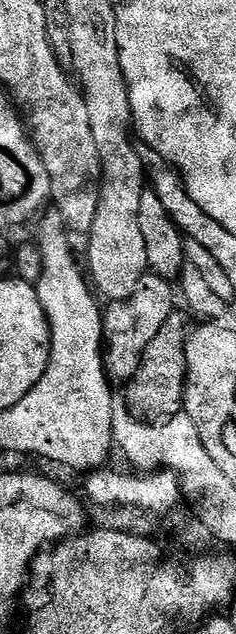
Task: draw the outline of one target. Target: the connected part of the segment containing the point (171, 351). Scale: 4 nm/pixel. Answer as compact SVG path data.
M174 312L167 316L163 328L143 352L143 360L135 376L127 383L129 391L123 395L124 401L133 417L142 422L160 423L180 415L185 400L185 377L187 376L187 352L185 345L191 333L190 315L185 312Z

